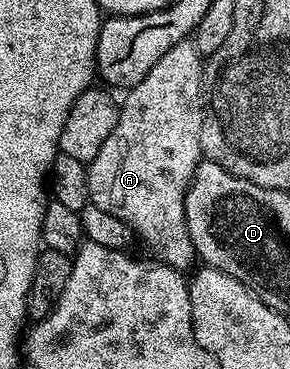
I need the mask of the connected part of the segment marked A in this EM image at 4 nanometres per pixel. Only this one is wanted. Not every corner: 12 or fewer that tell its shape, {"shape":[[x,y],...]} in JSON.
{"shape":[[169,47],[54,200],[117,215],[154,260],[197,261],[185,195],[203,157],[205,61]]}

